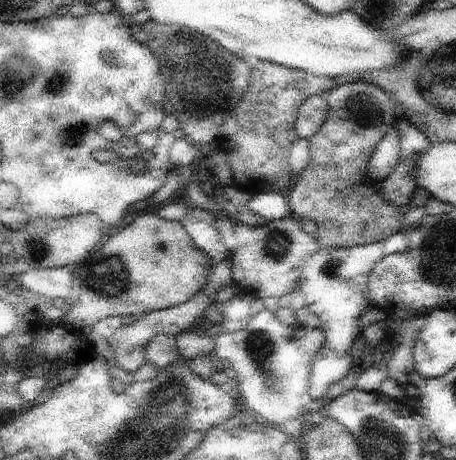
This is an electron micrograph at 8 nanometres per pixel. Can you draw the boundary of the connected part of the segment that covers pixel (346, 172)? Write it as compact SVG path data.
M368 80L343 83L325 96L330 109L321 130L309 139L309 166L295 176L287 197L292 214L308 218L318 228L322 247L366 245L402 230L406 209L400 209L380 193L368 177L369 161L377 145L395 128L395 99Z

